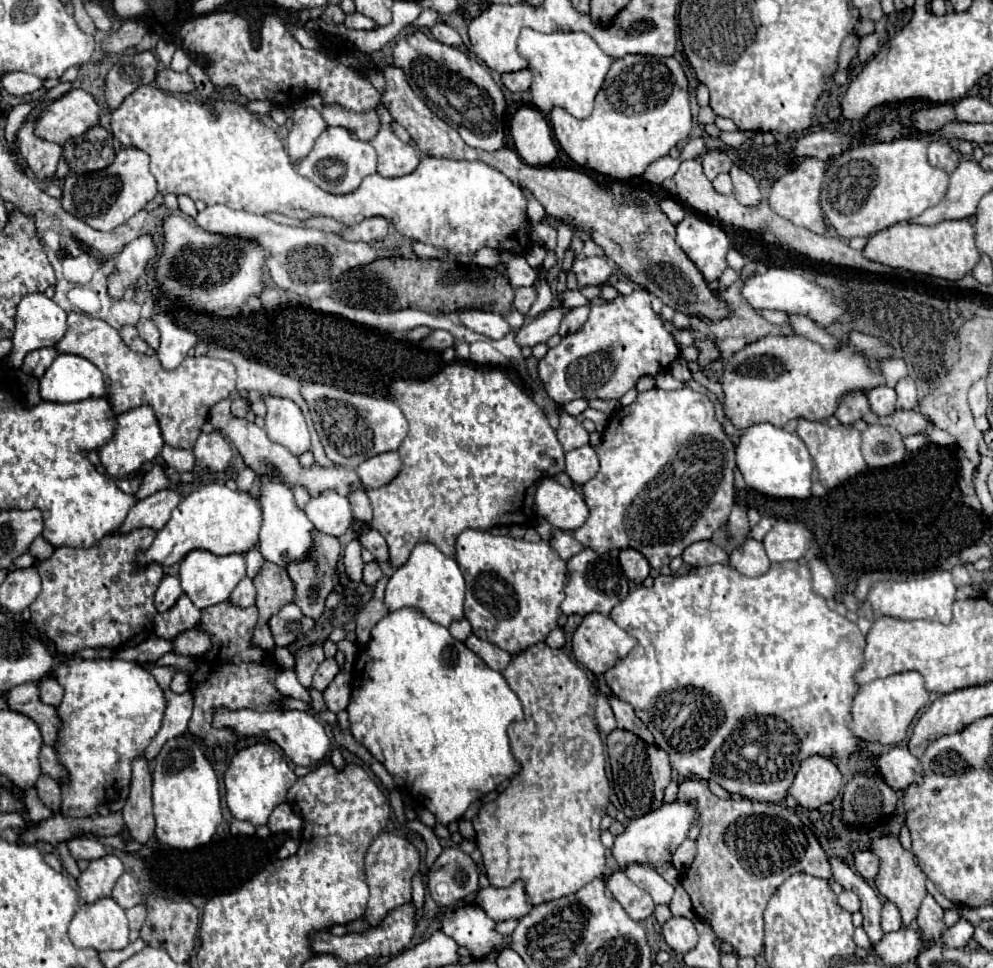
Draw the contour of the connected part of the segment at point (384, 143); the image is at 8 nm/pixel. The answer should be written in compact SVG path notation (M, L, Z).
M380 105L376 113L382 121L382 127L378 135L370 141L370 145L378 153L378 173L382 177L402 177L412 173L420 161L416 149L394 135L394 131L390 129L392 117L384 105Z

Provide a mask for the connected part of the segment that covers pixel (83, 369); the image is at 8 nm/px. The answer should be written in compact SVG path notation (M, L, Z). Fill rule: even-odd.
M58 355L40 379L40 397L52 403L74 403L106 395L102 373L80 355Z

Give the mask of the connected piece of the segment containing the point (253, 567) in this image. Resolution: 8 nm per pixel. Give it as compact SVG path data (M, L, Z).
M253 547L245 555L246 557L246 566L247 566L247 575L252 580L260 572L260 567L263 563L263 557L260 554L258 547Z

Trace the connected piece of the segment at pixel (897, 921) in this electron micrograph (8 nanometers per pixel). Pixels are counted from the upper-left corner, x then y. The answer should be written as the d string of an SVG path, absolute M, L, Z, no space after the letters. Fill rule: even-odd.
M886 901L884 909L882 909L882 929L884 929L884 933L898 931L900 927L902 927L902 919L900 919L898 907L894 903Z

